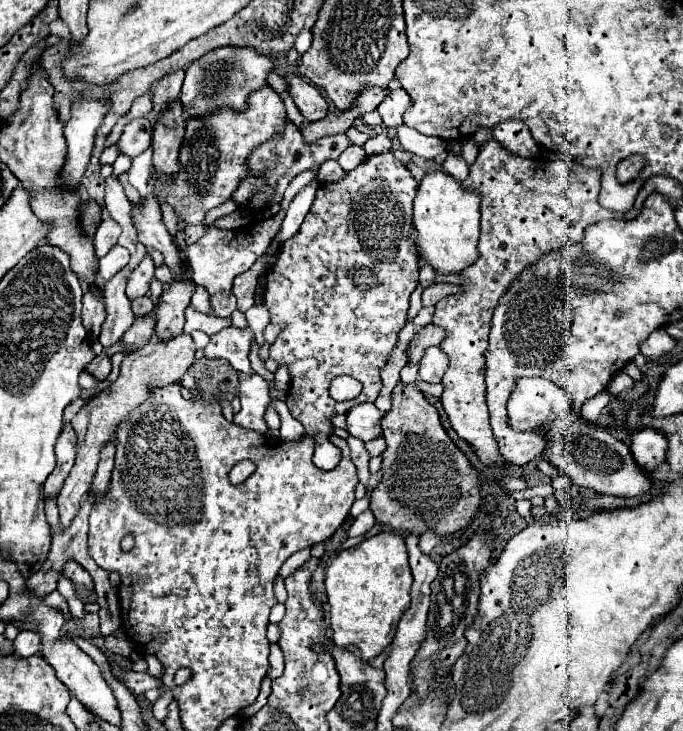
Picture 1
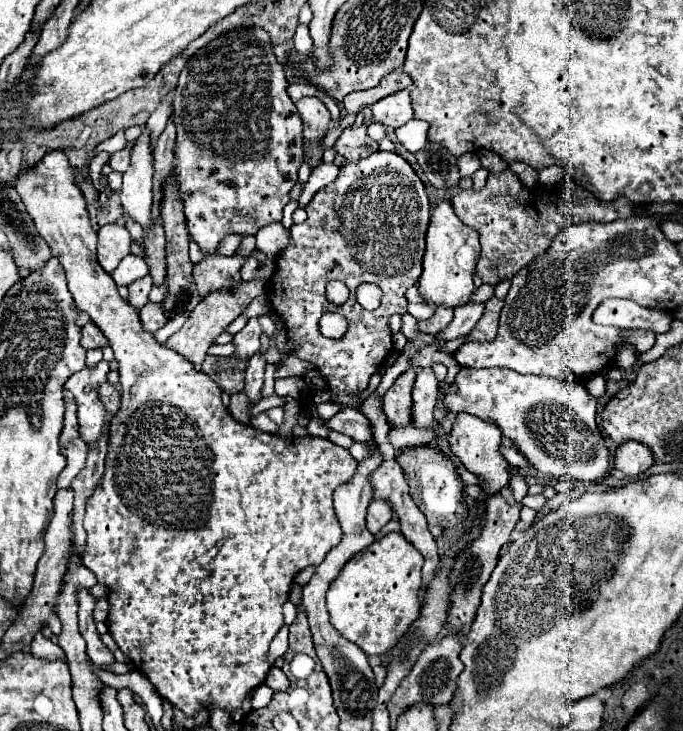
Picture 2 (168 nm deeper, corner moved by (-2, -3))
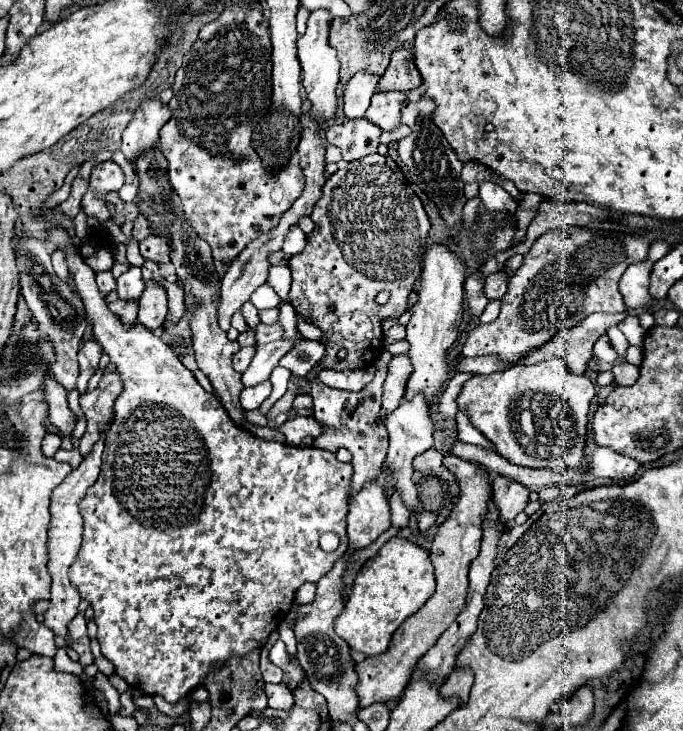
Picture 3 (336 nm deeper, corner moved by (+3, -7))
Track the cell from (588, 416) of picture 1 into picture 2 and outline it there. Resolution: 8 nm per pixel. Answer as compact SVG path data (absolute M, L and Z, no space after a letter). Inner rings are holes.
M594 374L592 378L586 380L586 388L588 388L590 396L594 396L594 398L602 398L604 396L604 386L606 386L606 380L602 376L598 376L598 374Z

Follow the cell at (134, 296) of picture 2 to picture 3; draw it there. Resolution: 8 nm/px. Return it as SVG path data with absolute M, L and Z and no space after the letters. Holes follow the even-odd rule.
M117 300L109 306L123 322L127 324L133 324L137 322L137 300L131 300L131 302L125 302L125 300Z

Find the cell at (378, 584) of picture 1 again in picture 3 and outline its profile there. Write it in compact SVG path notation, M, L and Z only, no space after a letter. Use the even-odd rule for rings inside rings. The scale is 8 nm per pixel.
M391 538L381 546L377 556L363 564L363 568L355 576L343 612L335 620L335 632L355 652L361 652L365 656L383 654L389 648L393 632L411 614L415 614L431 598L433 592L435 576L429 562L429 552L409 540Z

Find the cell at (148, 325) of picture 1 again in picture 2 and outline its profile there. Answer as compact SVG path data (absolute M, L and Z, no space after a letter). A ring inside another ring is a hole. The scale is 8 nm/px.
M148 302L148 304L140 310L140 320L142 320L146 332L156 332L158 328L162 328L162 326L168 322L162 304L156 304L156 302Z

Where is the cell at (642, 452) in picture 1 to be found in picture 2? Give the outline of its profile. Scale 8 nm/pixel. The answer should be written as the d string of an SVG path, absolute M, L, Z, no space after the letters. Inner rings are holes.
M626 442L620 444L614 454L614 468L624 472L626 476L638 476L646 472L654 464L654 456L650 454L648 446L640 442Z

